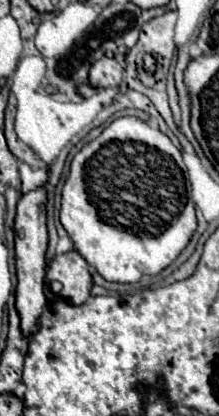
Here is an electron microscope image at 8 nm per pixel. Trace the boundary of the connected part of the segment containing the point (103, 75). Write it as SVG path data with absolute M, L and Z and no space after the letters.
M101 58L89 68L89 84L95 88L115 88L121 84L121 80L123 68L111 58Z

